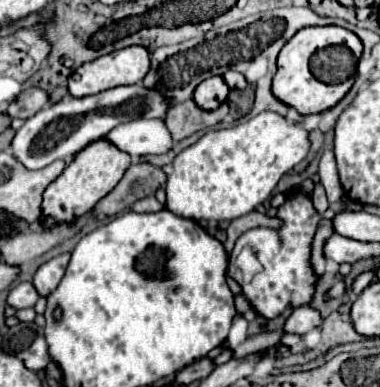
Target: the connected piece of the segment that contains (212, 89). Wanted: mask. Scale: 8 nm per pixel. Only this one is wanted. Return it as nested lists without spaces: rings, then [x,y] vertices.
[[[212,76],[198,84],[198,88],[194,90],[194,100],[204,110],[216,110],[226,100],[228,92],[230,90],[228,90],[228,84],[224,82],[224,78]]]

